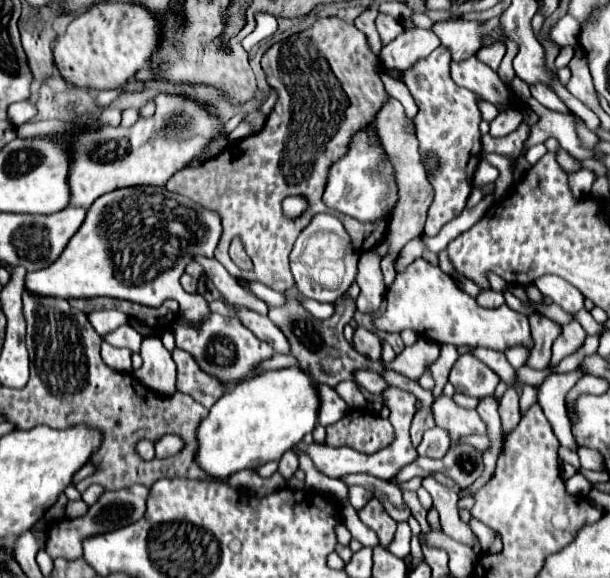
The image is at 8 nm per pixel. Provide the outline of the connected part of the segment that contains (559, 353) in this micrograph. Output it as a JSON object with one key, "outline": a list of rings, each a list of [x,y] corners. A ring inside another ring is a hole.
{"outline":[[[571,320],[569,324],[565,324],[565,328],[561,330],[561,334],[557,336],[553,348],[551,348],[551,364],[549,368],[557,368],[557,364],[573,354],[581,344],[583,344],[583,338],[585,338],[585,332],[581,328],[581,324],[577,320]]]}

